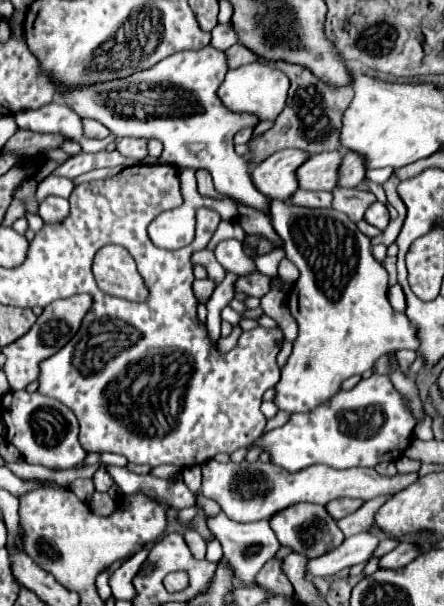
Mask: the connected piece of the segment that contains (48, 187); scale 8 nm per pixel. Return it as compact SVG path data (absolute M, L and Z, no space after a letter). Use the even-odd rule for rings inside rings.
M49 175L38 184L35 194L36 200L40 204L40 202L50 194L68 198L70 192L72 192L72 188L74 188L74 182L72 182L72 180L66 180L66 178L63 177Z

